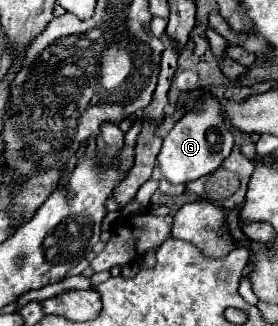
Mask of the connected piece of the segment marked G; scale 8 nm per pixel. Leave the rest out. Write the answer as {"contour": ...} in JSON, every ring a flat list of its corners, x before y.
{"contour":[[205,96,203,104,191,112,187,112,163,138,161,152,157,156,161,174,171,184,187,184,201,176,215,172,227,154,233,150,233,136,229,126,223,122,219,114,217,100]]}

